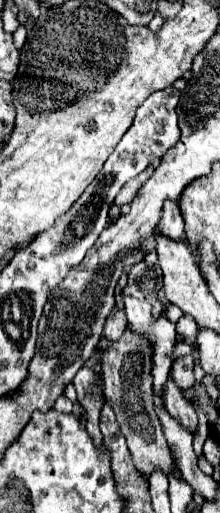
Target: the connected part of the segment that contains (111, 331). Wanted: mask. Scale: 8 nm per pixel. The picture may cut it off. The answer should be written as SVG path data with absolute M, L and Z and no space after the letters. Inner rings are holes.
M112 310L112 314L108 316L106 324L104 324L104 336L110 342L116 342L126 330L126 314L124 310Z

